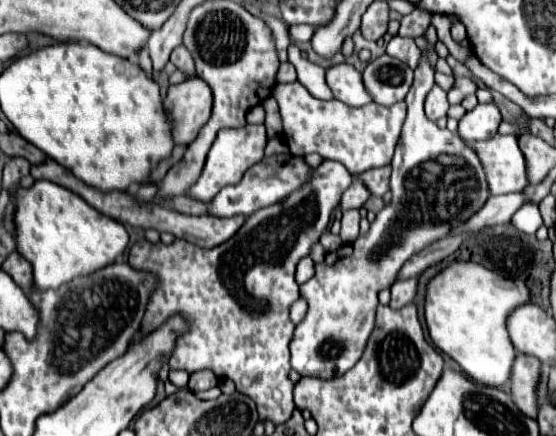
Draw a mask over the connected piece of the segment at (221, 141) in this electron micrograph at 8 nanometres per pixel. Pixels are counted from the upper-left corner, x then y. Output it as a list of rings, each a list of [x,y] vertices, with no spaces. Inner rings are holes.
[[[245,125],[241,129],[221,129],[213,141],[213,147],[207,155],[207,163],[203,167],[203,173],[199,177],[199,181],[187,191],[189,197],[197,199],[197,201],[211,201],[225,185],[235,185],[241,181],[243,173],[259,163],[263,159],[263,149],[267,143],[267,135],[265,135],[265,125]]]

